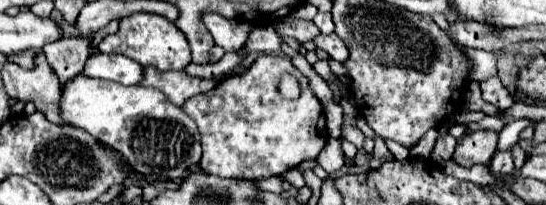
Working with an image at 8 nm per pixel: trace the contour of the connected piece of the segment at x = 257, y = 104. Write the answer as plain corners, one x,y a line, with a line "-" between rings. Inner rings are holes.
269,53
259,55
245,73
225,77
215,89
187,99
181,108
197,123
201,133
203,157
199,161
199,167
203,169
203,173
219,175
219,177
259,181
271,175
281,175
297,167
305,159
317,157
329,137
325,127
323,107
319,99
311,93
305,75
299,73
299,69
291,63
289,57
281,57
281,55
269,55
-
283,73
291,73
293,77
297,77
301,85
301,95
297,99
285,99
279,93
279,83

